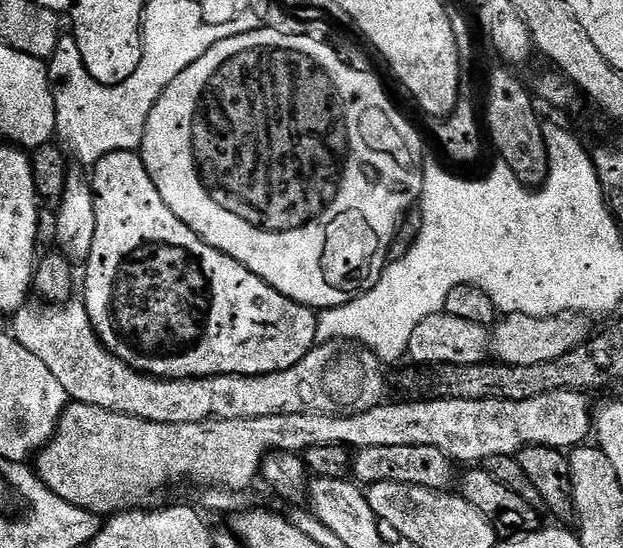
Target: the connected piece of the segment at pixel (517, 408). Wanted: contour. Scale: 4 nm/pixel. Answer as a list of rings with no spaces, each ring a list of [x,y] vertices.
[[[557,391],[556,393],[544,393],[540,397],[532,397],[528,401],[464,401],[463,399],[443,399],[441,397],[422,397],[419,403],[386,403],[379,402],[377,407],[368,409],[364,413],[355,415],[314,415],[313,413],[284,413],[276,417],[252,417],[251,419],[205,419],[199,423],[157,423],[156,421],[144,421],[140,417],[132,417],[124,413],[116,413],[108,409],[100,409],[96,405],[87,403],[71,402],[66,408],[66,412],[60,417],[58,427],[54,431],[50,442],[37,452],[36,472],[42,479],[44,485],[56,493],[64,501],[68,501],[77,507],[83,507],[86,511],[93,511],[95,515],[109,517],[120,511],[131,509],[146,509],[151,506],[154,494],[165,485],[166,482],[178,483],[181,479],[187,479],[190,483],[203,483],[201,486],[206,489],[221,489],[223,491],[246,491],[254,483],[254,478],[259,478],[262,463],[267,454],[271,451],[292,451],[295,453],[305,453],[316,445],[336,445],[343,449],[357,449],[360,447],[375,447],[376,445],[432,445],[440,449],[451,459],[459,464],[478,465],[487,459],[497,455],[517,456],[518,452],[525,447],[556,447],[559,449],[573,449],[585,444],[586,439],[592,435],[592,415],[586,412],[587,396],[580,391]]]

